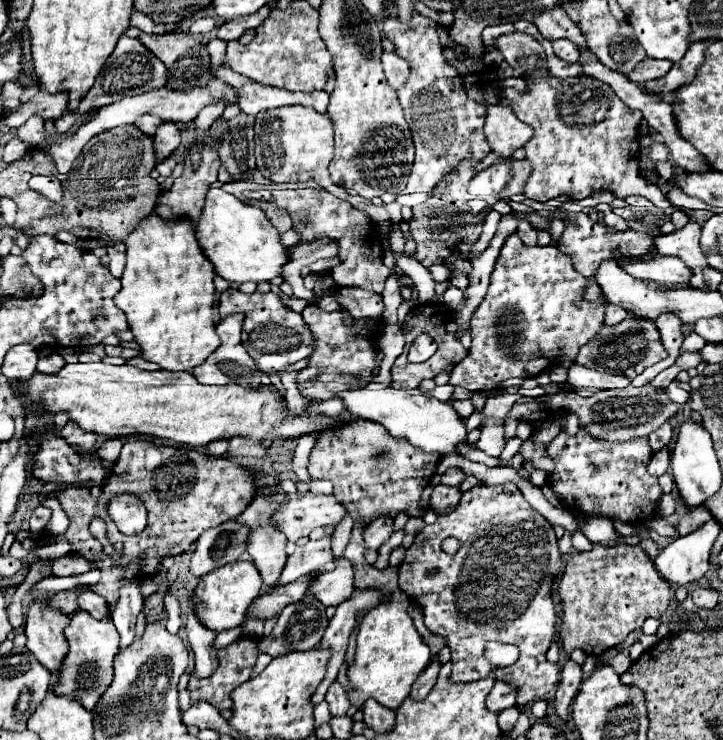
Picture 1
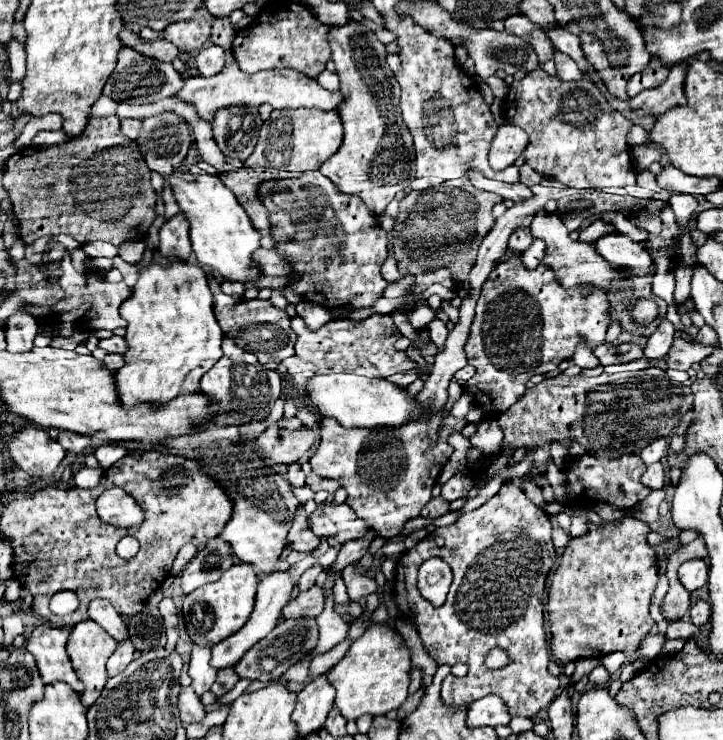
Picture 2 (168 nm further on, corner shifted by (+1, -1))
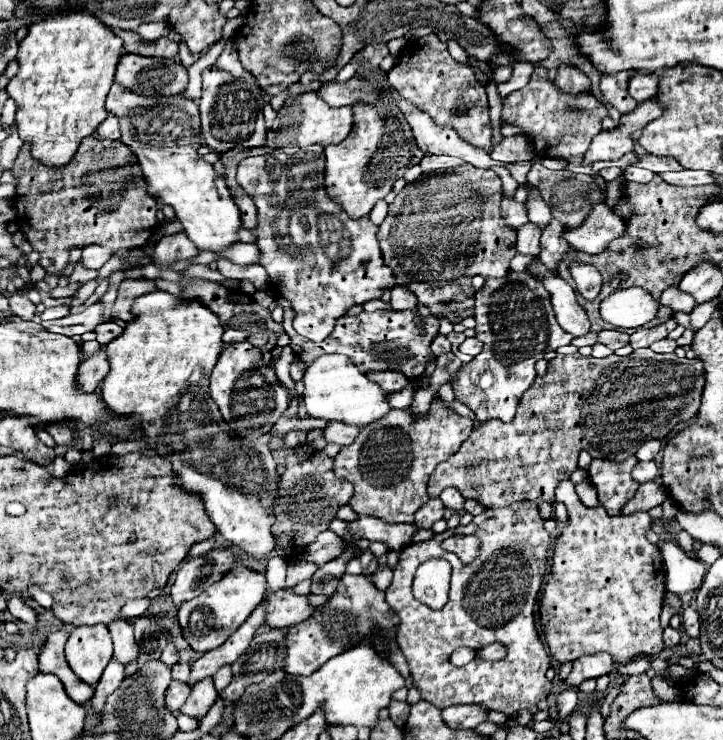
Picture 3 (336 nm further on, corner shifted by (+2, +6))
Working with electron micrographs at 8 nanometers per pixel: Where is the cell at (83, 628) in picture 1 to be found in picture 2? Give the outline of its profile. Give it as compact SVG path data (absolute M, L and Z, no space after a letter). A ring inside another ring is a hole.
M83 621L71 629L67 653L77 677L85 685L85 693L81 695L85 707L91 707L101 695L107 681L105 663L115 649L115 639L111 639L111 635L95 621Z

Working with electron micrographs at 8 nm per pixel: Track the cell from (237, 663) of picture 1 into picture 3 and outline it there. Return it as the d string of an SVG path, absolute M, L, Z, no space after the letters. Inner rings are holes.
M222 666L222 668L212 676L212 680L214 680L214 686L216 686L216 690L218 690L218 692L220 692L220 690L224 690L224 688L230 684L230 680L232 680L230 666Z

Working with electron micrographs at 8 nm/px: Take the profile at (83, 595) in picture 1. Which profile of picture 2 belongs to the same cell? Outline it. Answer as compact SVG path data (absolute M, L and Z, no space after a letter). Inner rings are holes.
M93 599L89 603L89 617L95 623L99 623L117 643L129 637L127 623L123 621L123 617L113 609L113 605L107 599Z

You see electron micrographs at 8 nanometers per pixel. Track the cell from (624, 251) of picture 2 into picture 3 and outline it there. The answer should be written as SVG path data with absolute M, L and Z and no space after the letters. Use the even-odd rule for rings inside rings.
M596 204L590 216L578 228L568 228L564 232L566 242L580 252L600 254L608 248L614 238L624 236L626 222L608 208L608 204Z

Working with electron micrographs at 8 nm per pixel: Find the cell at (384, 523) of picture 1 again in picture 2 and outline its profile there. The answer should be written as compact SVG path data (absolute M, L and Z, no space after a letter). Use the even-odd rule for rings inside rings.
M369 533L367 539L359 539L359 541L347 541L341 545L339 549L339 555L335 559L335 563L331 567L327 567L327 573L333 575L333 573L341 573L347 565L355 565L359 563L359 559L369 551L369 545L371 541L375 539L373 533Z

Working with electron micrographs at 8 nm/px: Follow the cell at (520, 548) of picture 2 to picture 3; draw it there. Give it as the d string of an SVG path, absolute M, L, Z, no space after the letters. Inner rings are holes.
M524 500L522 504L510 504L506 508L486 508L482 514L474 516L468 526L456 526L454 530L446 530L444 534L434 536L426 542L412 542L400 550L400 560L394 568L392 584L386 590L386 602L400 618L400 624L396 628L396 642L408 660L414 686L420 688L424 700L442 710L454 704L480 704L488 710L498 710L508 716L514 716L520 714L522 710L530 710L540 700L546 700L550 696L552 680L546 678L550 656L540 640L534 622L534 604L542 586L542 578L546 574L548 546L550 546L550 534L544 530L544 520L538 514L538 506L530 504L530 500ZM450 534L472 534L480 540L480 550L474 562L462 564L458 556L440 548L440 542ZM428 558L444 558L452 566L450 598L446 606L440 610L432 610L412 596L414 572ZM490 642L502 642L506 646L508 654L504 660L486 662L476 658L462 668L456 668L448 662L450 654L462 646L478 650Z

